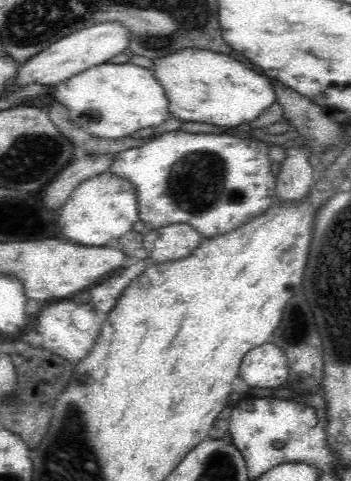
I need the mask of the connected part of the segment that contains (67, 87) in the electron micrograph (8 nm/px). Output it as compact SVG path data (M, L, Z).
M134 64L96 65L56 85L55 100L70 115L70 120L90 134L116 140L140 128L160 126L170 118L168 98L160 82L146 68Z

